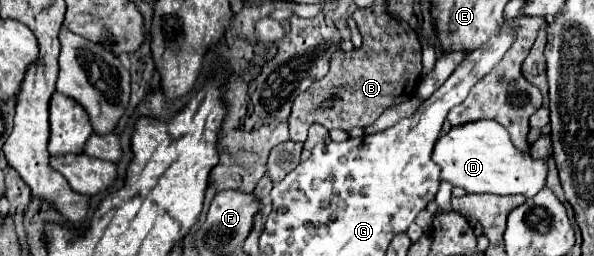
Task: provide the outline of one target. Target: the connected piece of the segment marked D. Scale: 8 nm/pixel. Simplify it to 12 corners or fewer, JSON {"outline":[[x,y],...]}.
{"outline":[[494,120],[436,140],[440,180],[466,192],[538,194],[546,162]]}

